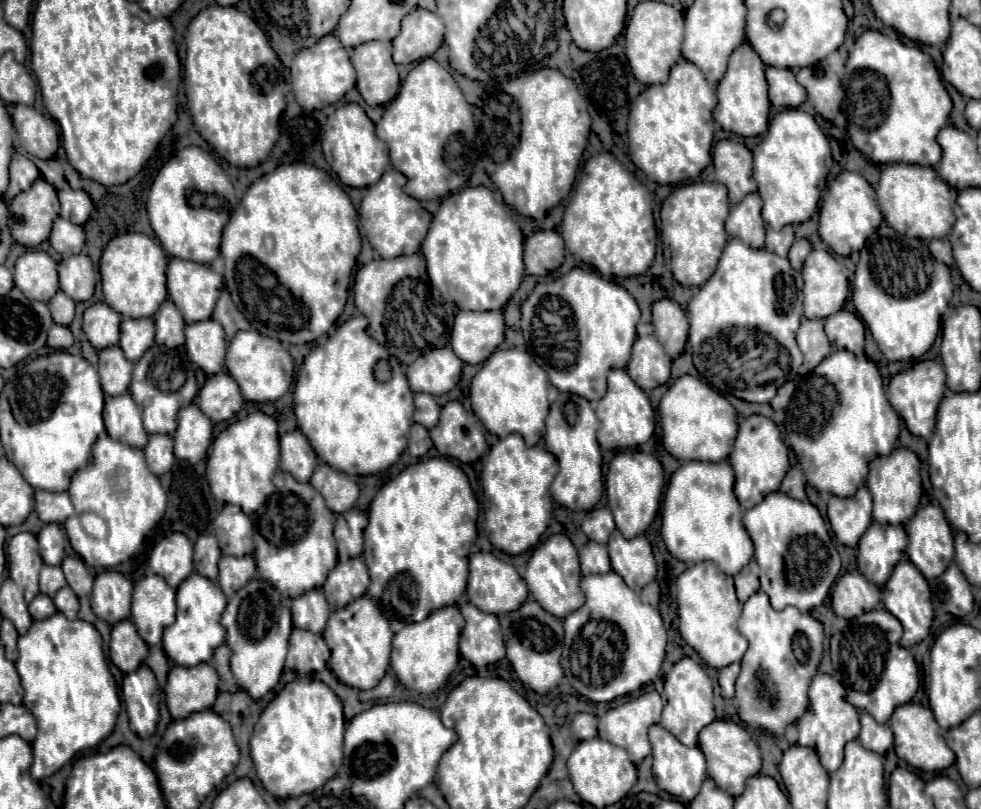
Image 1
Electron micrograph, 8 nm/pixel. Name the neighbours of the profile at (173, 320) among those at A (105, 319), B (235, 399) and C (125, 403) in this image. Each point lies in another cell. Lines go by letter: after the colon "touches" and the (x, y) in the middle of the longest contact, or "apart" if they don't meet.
A: apart
B: apart
C: apart

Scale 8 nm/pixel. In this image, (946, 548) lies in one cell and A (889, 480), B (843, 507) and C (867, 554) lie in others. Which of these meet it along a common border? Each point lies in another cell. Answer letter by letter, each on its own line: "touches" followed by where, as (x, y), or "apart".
A: touches (912, 515)
B: apart
C: touches (907, 540)

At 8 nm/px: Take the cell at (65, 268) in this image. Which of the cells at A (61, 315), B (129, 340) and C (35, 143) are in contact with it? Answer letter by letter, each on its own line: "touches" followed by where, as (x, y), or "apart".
A: touches (67, 295)
B: apart
C: apart

